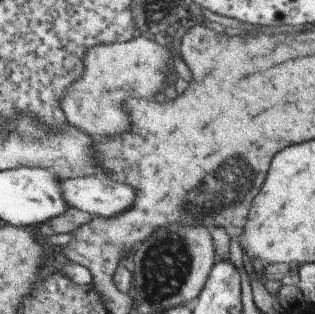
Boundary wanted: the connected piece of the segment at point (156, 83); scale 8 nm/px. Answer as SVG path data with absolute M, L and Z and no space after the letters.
M139 33L128 42L92 46L84 54L86 70L82 78L76 80L60 100L66 120L94 138L108 138L110 134L118 132L122 134L124 130L128 130L128 116L122 112L120 104L128 96L152 98L158 90L166 86L166 82L174 80L174 76L168 74L166 64L172 64L166 48Z

